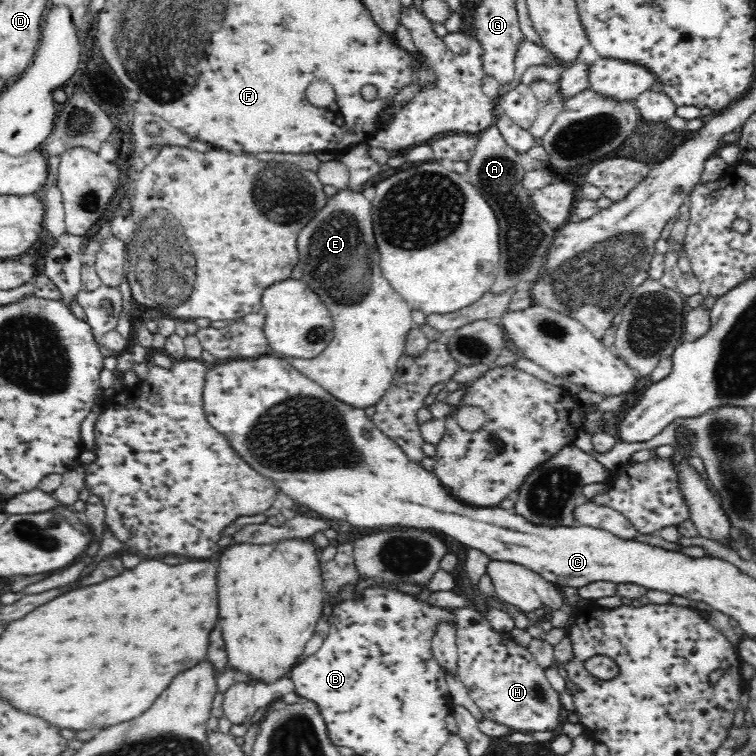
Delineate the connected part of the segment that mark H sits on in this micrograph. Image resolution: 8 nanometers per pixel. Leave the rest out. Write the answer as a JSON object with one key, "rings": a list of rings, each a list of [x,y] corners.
{"rings":[[[473,608],[451,610],[456,613],[459,628],[457,630],[458,674],[457,677],[468,689],[472,700],[484,712],[487,720],[503,724],[519,734],[529,732],[554,732],[563,722],[565,710],[556,690],[544,675],[544,668],[538,664],[534,655],[518,645],[507,633],[495,629],[483,614]]]}

